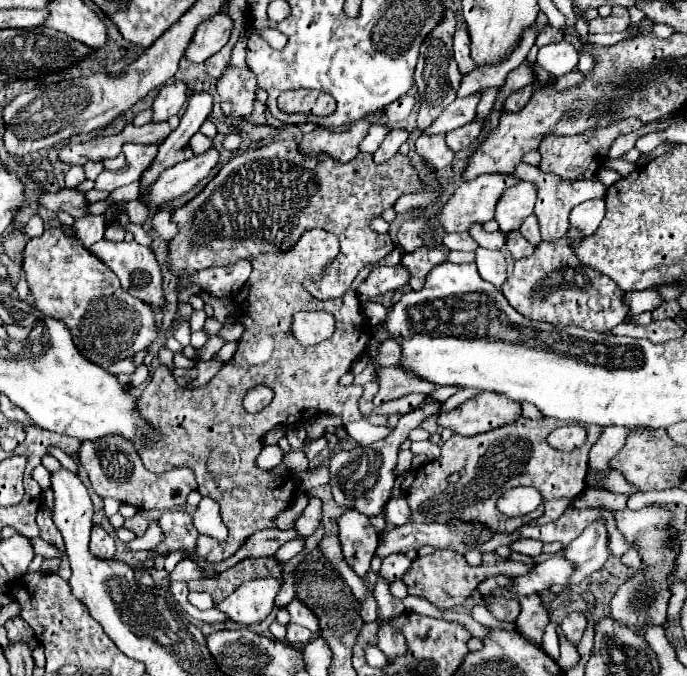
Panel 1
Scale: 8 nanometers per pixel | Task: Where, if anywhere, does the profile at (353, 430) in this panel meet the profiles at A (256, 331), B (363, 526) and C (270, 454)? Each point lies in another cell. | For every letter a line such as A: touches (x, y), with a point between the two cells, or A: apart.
A: touches (354, 420)
B: apart
C: apart

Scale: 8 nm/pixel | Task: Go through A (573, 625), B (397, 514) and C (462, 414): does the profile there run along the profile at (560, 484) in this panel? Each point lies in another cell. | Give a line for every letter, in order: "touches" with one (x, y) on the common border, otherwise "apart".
A: apart
B: touches (409, 508)
C: touches (487, 431)

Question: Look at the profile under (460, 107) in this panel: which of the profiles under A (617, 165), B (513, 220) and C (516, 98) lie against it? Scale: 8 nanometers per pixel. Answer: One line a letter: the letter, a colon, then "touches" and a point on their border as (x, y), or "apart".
A: apart
B: apart
C: apart

